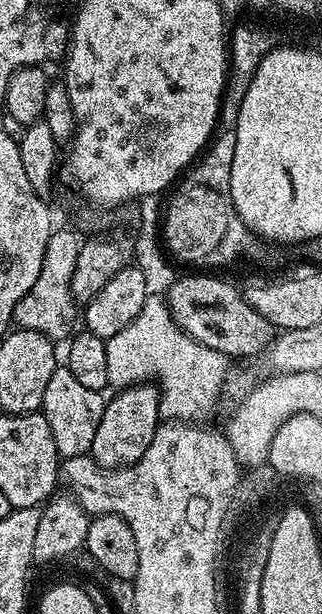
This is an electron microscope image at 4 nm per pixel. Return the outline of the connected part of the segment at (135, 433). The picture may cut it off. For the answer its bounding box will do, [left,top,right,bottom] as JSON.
[89,384,161,469]

